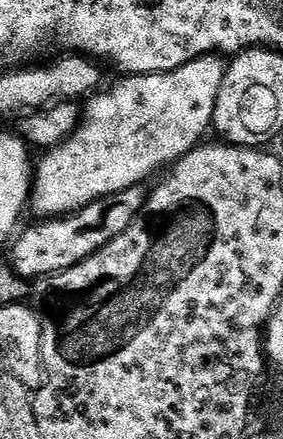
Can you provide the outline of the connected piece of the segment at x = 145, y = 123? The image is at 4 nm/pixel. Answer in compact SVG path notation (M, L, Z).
M210 55L207 57L196 57L191 63L187 63L183 67L179 67L175 71L167 71L166 73L139 73L136 75L125 75L117 81L113 86L102 88L100 91L94 92L92 96L84 102L83 116L81 124L71 134L66 141L59 143L54 149L42 152L39 160L35 165L33 174L33 188L31 190L31 209L34 209L41 219L51 217L64 217L70 213L87 207L87 203L91 203L100 197L107 195L115 195L119 191L127 191L131 187L148 182L148 177L152 175L156 169L164 170L166 167L172 166L173 162L180 159L183 155L190 153L196 145L202 144L201 137L206 132L210 132L213 124L213 116L215 115L215 99L219 99L219 87L223 87L223 75L227 68L226 62L220 56Z

